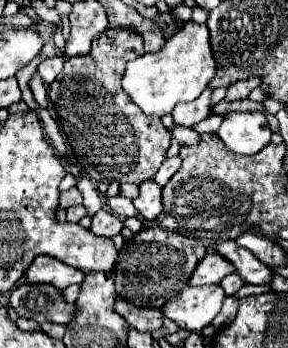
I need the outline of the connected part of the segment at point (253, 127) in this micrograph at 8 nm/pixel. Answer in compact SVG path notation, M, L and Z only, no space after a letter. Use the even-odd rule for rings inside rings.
M227 113L217 135L237 155L255 155L269 141L271 131L263 113Z

